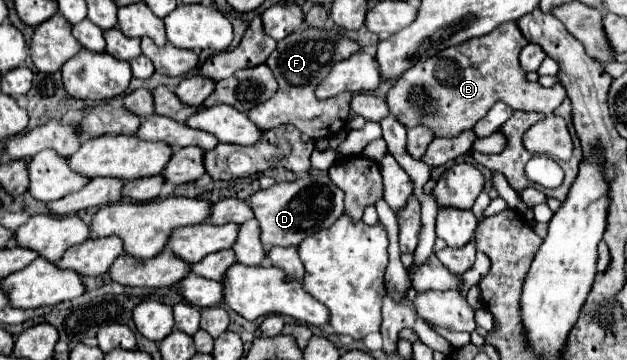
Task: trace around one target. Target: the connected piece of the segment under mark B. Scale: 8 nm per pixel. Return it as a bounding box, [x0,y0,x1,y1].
[385,21,567,137]

